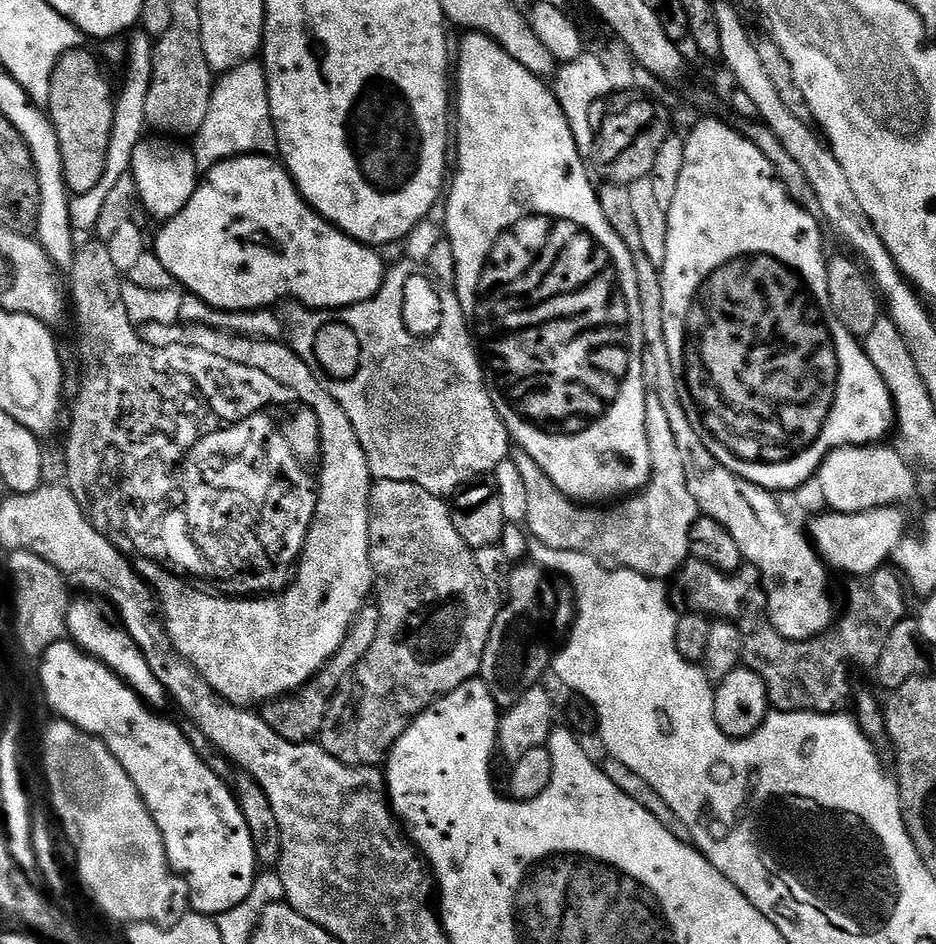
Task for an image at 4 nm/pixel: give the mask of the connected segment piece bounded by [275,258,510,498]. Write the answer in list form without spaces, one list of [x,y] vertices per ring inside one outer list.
[[[407,258],[401,259],[401,264],[396,264],[387,269],[384,273],[384,281],[382,286],[378,290],[378,294],[374,294],[366,302],[358,302],[354,306],[349,308],[329,308],[327,310],[317,310],[314,308],[308,308],[304,304],[297,304],[295,302],[284,302],[275,309],[276,317],[280,320],[280,325],[284,327],[283,339],[286,341],[289,348],[293,348],[298,354],[298,358],[302,358],[302,362],[306,362],[306,366],[310,366],[310,374],[314,374],[314,378],[318,378],[318,382],[322,382],[322,390],[326,390],[326,394],[330,394],[330,398],[334,398],[334,402],[338,402],[338,406],[342,406],[342,410],[346,412],[346,418],[350,418],[350,426],[354,426],[354,434],[358,434],[358,442],[362,446],[362,450],[366,454],[368,459],[368,469],[371,470],[373,477],[376,480],[393,480],[394,482],[410,482],[411,484],[417,484],[422,486],[422,490],[426,490],[430,494],[444,498],[447,497],[447,492],[455,493],[457,490],[455,488],[460,488],[463,486],[467,480],[475,481],[477,478],[475,476],[480,476],[483,472],[488,472],[488,474],[495,473],[497,466],[501,464],[504,460],[509,459],[510,456],[510,437],[506,426],[502,422],[502,418],[498,414],[498,410],[494,410],[494,404],[488,393],[489,385],[484,384],[484,372],[486,373],[485,365],[482,363],[481,353],[478,351],[477,341],[474,339],[473,333],[470,331],[470,320],[466,315],[463,306],[458,302],[455,291],[447,284],[441,284],[436,280],[436,277],[431,274],[427,267],[423,263],[410,260]]]

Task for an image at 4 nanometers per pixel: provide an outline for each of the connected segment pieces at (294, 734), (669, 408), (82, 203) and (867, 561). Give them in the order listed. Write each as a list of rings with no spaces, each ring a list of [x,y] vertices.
[[[372,602],[365,603],[360,613],[352,619],[346,638],[322,668],[296,691],[288,693],[287,696],[267,701],[259,709],[258,714],[264,719],[266,726],[270,726],[270,730],[274,730],[274,734],[286,738],[286,742],[306,744],[315,741],[322,730],[322,722],[326,720],[326,710],[330,706],[334,694],[340,689],[340,683],[356,669],[358,662],[362,662],[362,658],[366,658],[370,646],[374,646],[374,638],[378,638],[379,621],[379,607]]]
[[[601,183],[598,188],[598,195],[602,206],[602,214],[606,214],[606,222],[610,222],[610,226],[614,226],[614,234],[618,234],[618,238],[622,238],[622,242],[626,242],[629,250],[636,254],[633,255],[632,261],[636,271],[635,303],[638,305],[638,340],[642,345],[640,363],[644,366],[644,375],[651,391],[658,398],[658,402],[662,402],[662,411],[666,414],[666,419],[670,421],[670,431],[674,434],[674,442],[678,442],[678,454],[682,454],[686,486],[694,498],[697,509],[703,515],[709,516],[714,522],[726,526],[730,538],[734,538],[734,542],[738,544],[738,550],[744,555],[745,561],[749,565],[752,563],[764,575],[762,596],[766,601],[768,620],[774,626],[774,630],[778,635],[787,640],[811,640],[823,636],[834,624],[834,616],[832,620],[832,596],[828,593],[827,574],[829,575],[829,573],[826,571],[825,565],[818,559],[813,547],[806,540],[804,542],[800,538],[799,532],[788,521],[787,514],[780,509],[780,504],[776,501],[779,499],[773,493],[754,486],[750,482],[746,482],[738,474],[726,470],[726,466],[722,466],[722,462],[718,462],[714,458],[714,454],[710,454],[706,450],[706,446],[702,446],[700,436],[694,430],[694,426],[690,426],[690,418],[686,418],[686,414],[682,410],[682,402],[678,398],[678,390],[674,382],[674,370],[670,366],[670,354],[666,350],[666,338],[664,337],[666,289],[660,282],[660,272],[657,265],[652,264],[648,258],[640,254],[642,253],[642,238],[638,238],[638,222],[634,219],[630,194],[625,185]]]
[[[143,30],[133,31],[131,36],[132,38],[128,42],[126,76],[121,88],[119,85],[113,103],[110,146],[107,147],[102,182],[98,182],[98,186],[93,186],[90,189],[90,194],[71,197],[69,214],[72,219],[73,229],[80,234],[81,232],[91,233],[95,229],[98,214],[106,202],[107,195],[110,194],[111,188],[118,182],[118,179],[126,176],[131,171],[133,151],[140,144],[146,132],[147,121],[144,118],[144,104],[146,94],[149,92],[149,84],[152,81],[152,49],[154,44],[151,36]]]
[[[899,507],[875,508],[865,512],[825,511],[811,522],[811,543],[819,559],[829,569],[837,568],[840,572],[849,572],[849,577],[868,576],[889,563],[888,555],[901,547],[905,539],[904,516]]]

